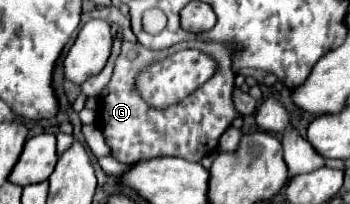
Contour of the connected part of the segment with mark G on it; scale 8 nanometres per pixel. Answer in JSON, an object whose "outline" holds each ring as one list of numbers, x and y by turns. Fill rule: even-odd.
{"outline":[[123,41,121,53,115,59,113,77,101,93,101,109,99,109,99,127,103,129,105,139,111,147,111,155,121,163,135,163,141,159,153,159,163,155,175,155,187,161,199,161,203,155,215,153,221,133,231,125,235,117,239,117,239,113,231,103,233,81,235,75,231,71,231,47,219,47,217,43,203,43,203,41,183,41,165,51,151,51,141,43],[181,49,199,49,211,55,213,61,217,63,215,75,175,107,155,111,143,105,143,101,133,91,133,79,137,71,147,63,159,61]]}

